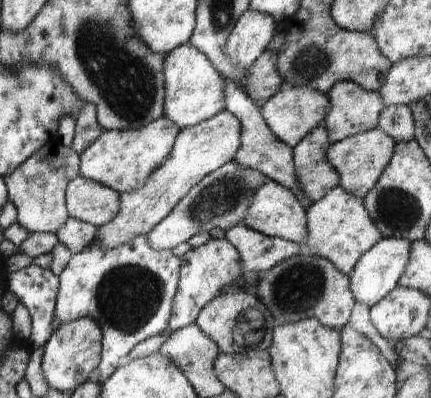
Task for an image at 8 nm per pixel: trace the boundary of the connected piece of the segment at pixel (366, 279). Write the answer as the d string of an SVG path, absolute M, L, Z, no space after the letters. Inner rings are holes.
M382 238L372 249L365 252L358 260L352 273L351 289L353 297L358 303L364 303L368 307L377 304L383 297L389 295L398 286L401 277L405 275L409 267L413 243L402 238Z

